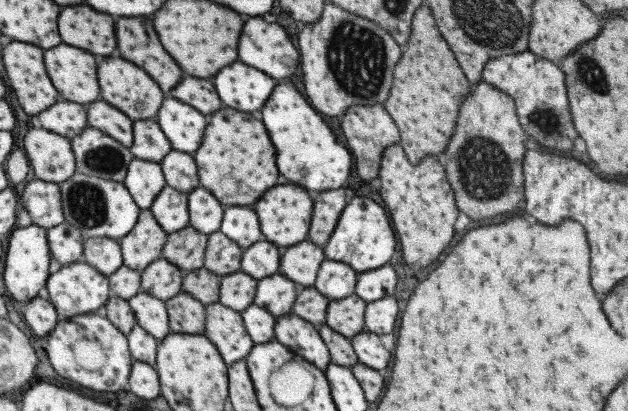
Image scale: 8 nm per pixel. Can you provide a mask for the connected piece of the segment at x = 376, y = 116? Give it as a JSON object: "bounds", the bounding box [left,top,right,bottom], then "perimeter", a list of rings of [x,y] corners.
{"bounds":[340,105,400,181],"perimeter":[[[350,105],[340,117],[340,131],[346,137],[346,145],[352,151],[356,171],[364,181],[370,181],[378,175],[380,169],[381,152],[384,147],[398,143],[400,135],[394,122],[388,113],[382,109],[382,105]]]}

